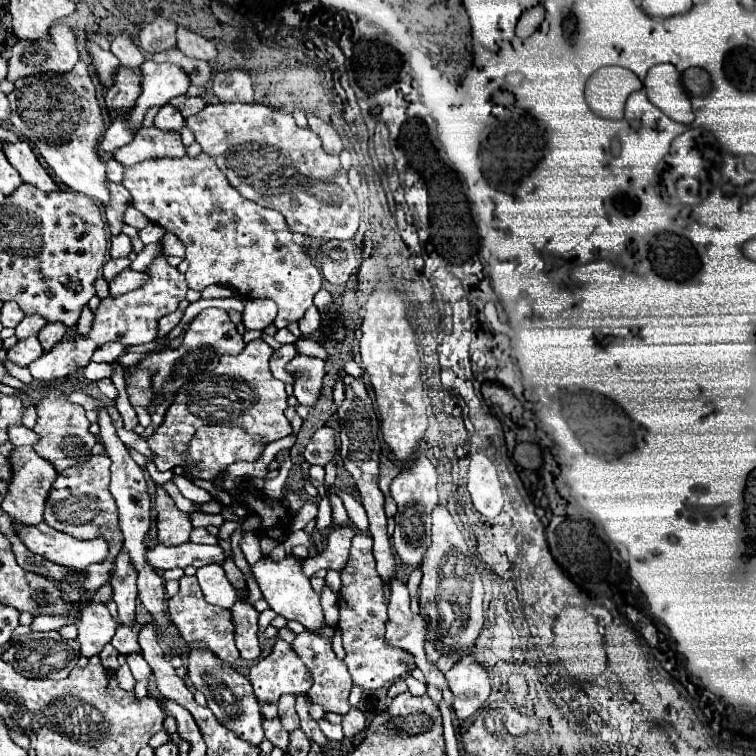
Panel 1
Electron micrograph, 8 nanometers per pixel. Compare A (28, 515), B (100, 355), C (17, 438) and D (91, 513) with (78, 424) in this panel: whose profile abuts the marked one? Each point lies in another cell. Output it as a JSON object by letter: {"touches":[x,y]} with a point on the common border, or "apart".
{"A":{"touches":[45,459]},"B":"apart","C":{"touches":[37,437]},"D":{"touches":[76,465]}}

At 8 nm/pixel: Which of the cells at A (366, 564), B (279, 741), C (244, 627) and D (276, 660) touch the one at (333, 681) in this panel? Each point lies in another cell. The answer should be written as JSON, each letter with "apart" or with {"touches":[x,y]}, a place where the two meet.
{"A":{"touches":[348,671]},"B":"apart","C":"apart","D":{"touches":[304,666]}}

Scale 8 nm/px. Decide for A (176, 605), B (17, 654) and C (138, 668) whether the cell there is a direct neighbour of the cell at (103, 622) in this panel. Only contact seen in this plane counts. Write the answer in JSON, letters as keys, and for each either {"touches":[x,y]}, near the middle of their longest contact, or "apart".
{"A":"apart","B":{"touches":[79,646]},"C":"apart"}

